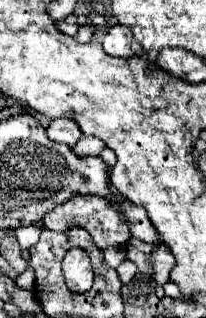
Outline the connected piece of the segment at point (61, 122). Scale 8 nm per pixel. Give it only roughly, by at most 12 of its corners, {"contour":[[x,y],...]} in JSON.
{"contour":[[59,118],[47,128],[53,142],[73,148],[81,130],[73,120]]}

